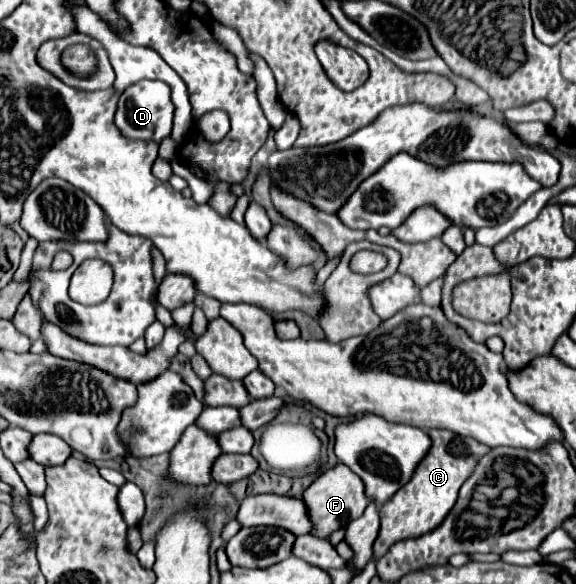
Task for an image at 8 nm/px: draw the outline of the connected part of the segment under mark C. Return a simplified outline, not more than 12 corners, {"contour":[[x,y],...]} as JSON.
{"contour":[[428,430],[412,480],[380,508],[376,558],[434,530],[490,450]]}

